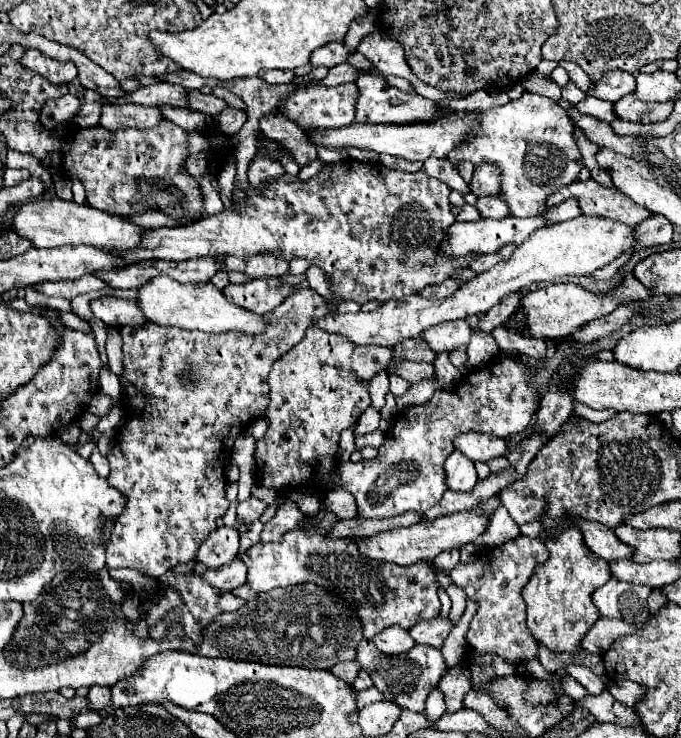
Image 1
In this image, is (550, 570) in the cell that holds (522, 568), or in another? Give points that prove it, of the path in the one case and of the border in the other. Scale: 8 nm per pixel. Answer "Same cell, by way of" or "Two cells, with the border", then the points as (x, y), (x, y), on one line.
Two cells, with the border (527, 623), (527, 606), (522, 596), (522, 590), (528, 585), (535, 567), (548, 559), (549, 552), (544, 542), (542, 542), (542, 537)

